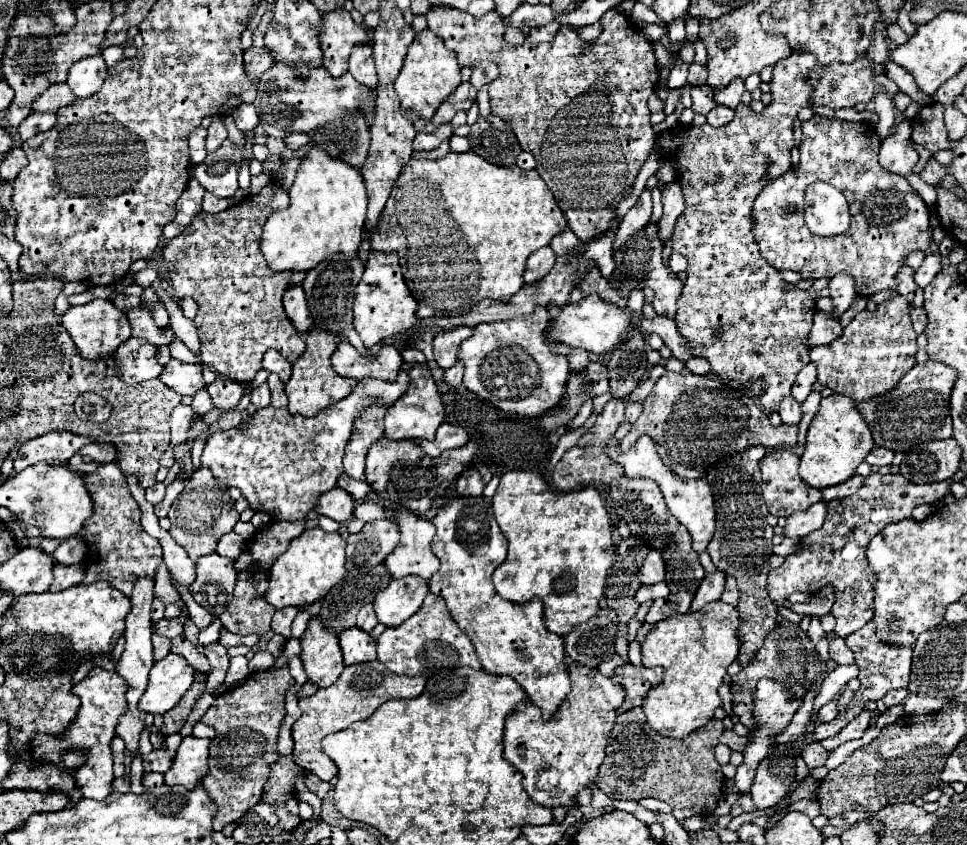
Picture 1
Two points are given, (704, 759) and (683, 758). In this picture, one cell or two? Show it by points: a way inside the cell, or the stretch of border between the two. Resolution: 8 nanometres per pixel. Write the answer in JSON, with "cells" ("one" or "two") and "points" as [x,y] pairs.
{"cells":"one","points":[[695,759]]}

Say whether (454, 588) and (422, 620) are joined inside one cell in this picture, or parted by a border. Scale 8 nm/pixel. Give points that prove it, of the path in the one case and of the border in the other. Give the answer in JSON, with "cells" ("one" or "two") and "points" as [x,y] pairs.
{"cells":"two","points":[[430,592],[445,599],[451,617],[471,638],[476,654],[481,660],[482,668]]}

